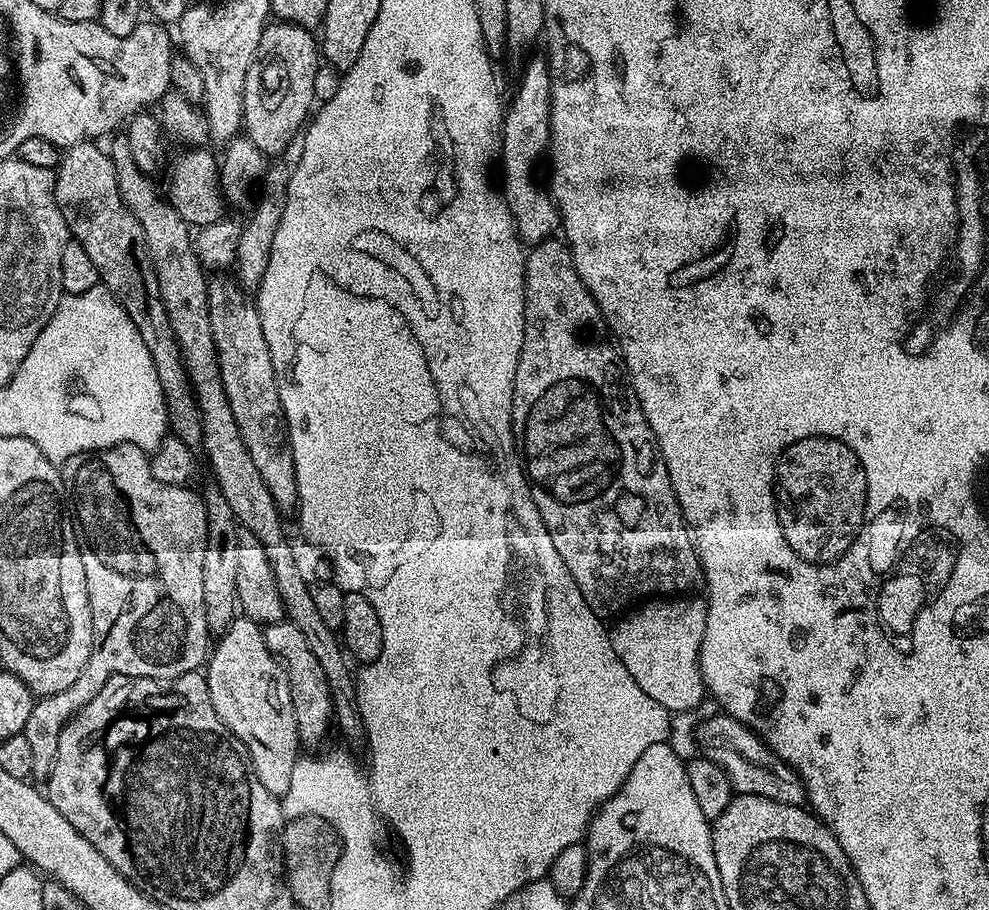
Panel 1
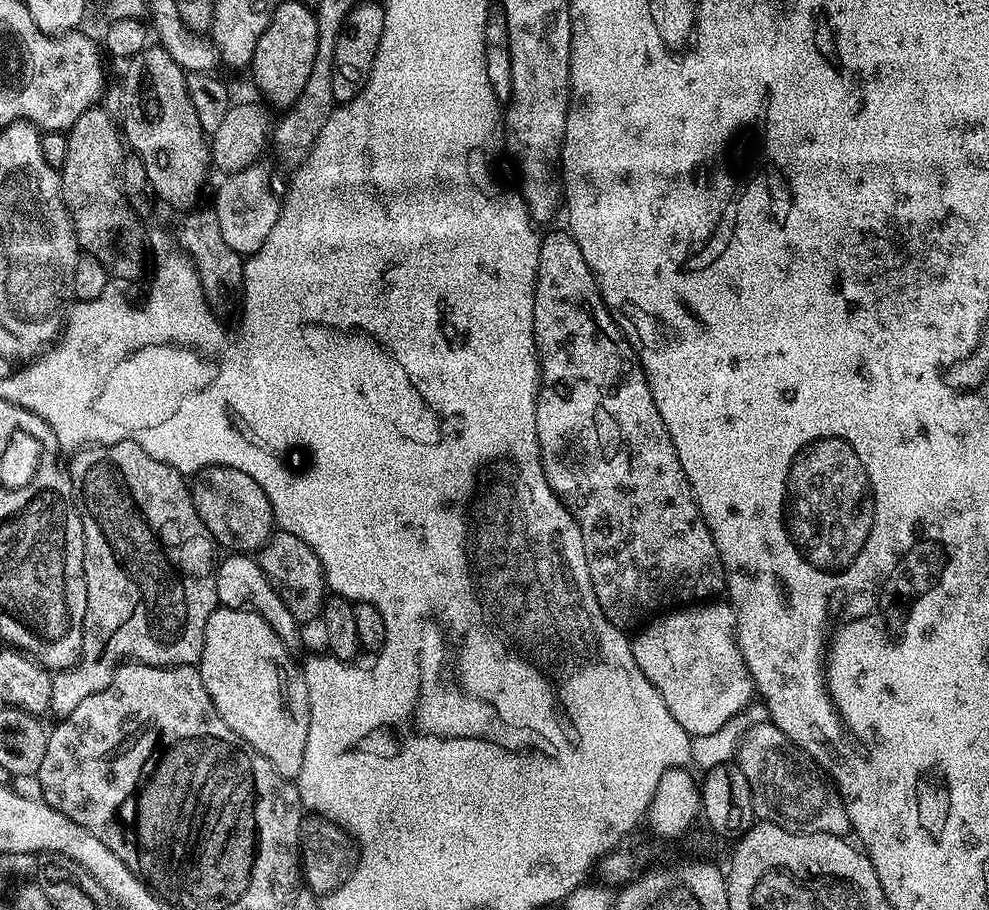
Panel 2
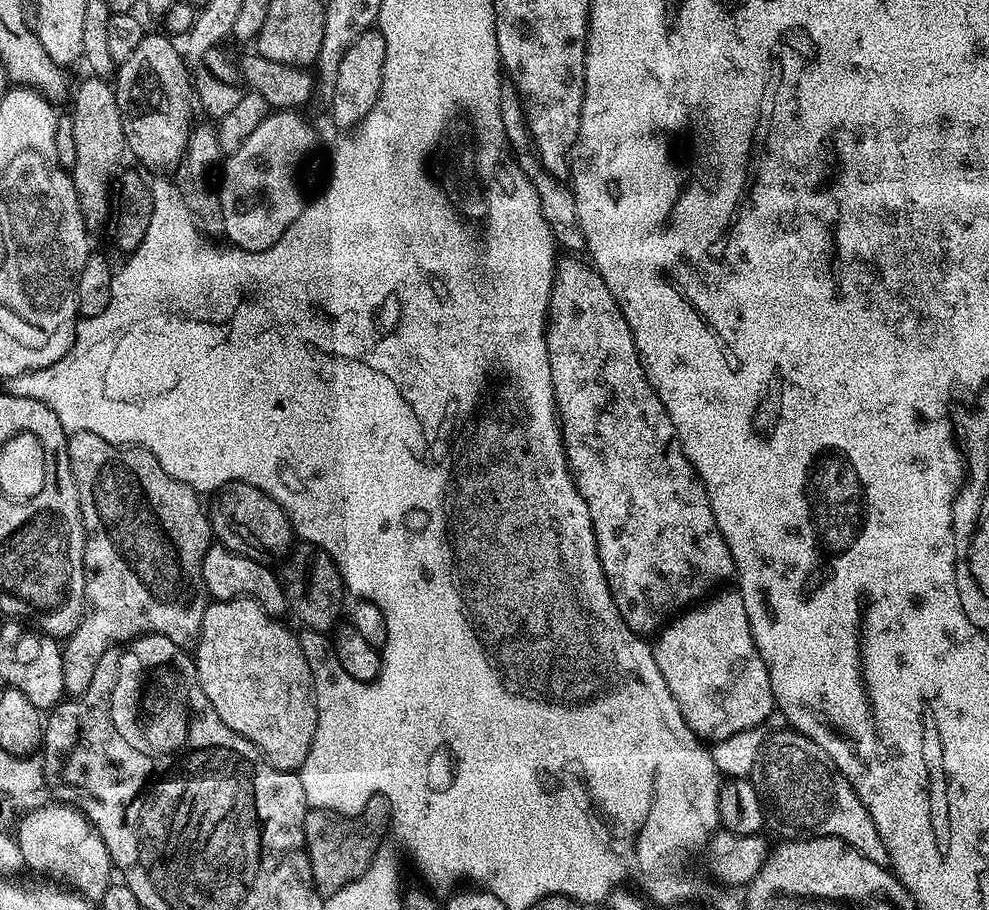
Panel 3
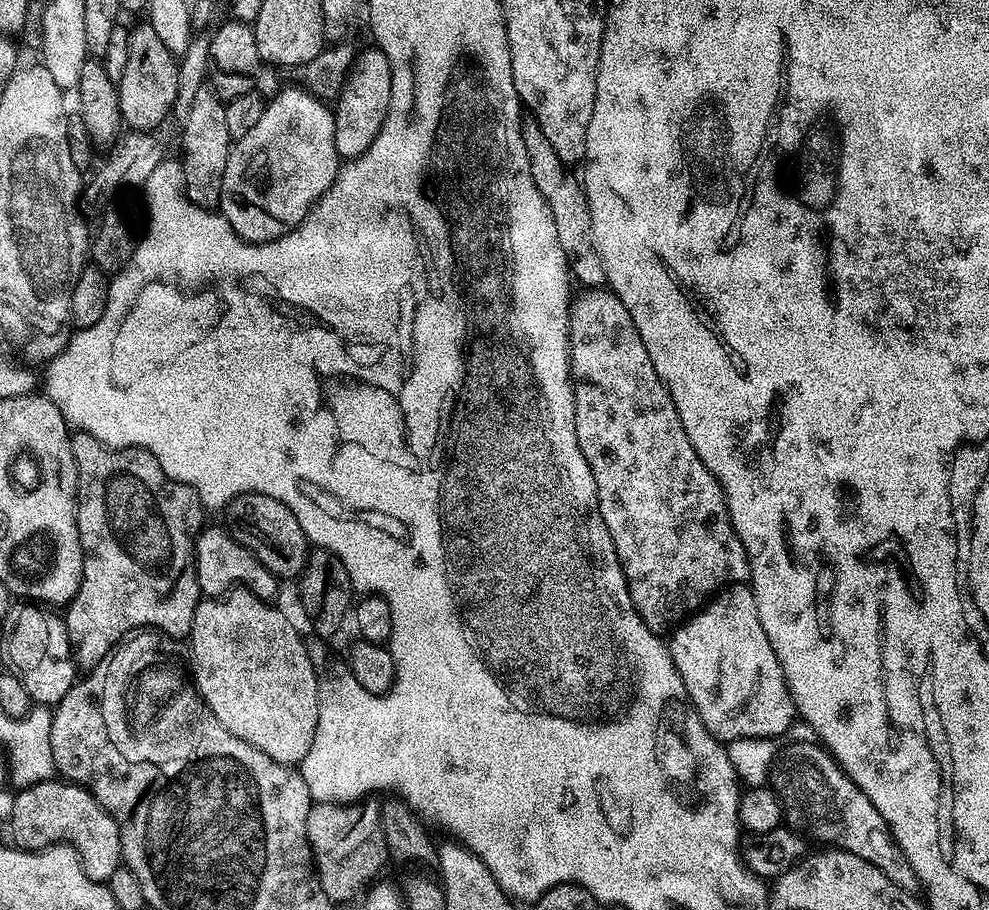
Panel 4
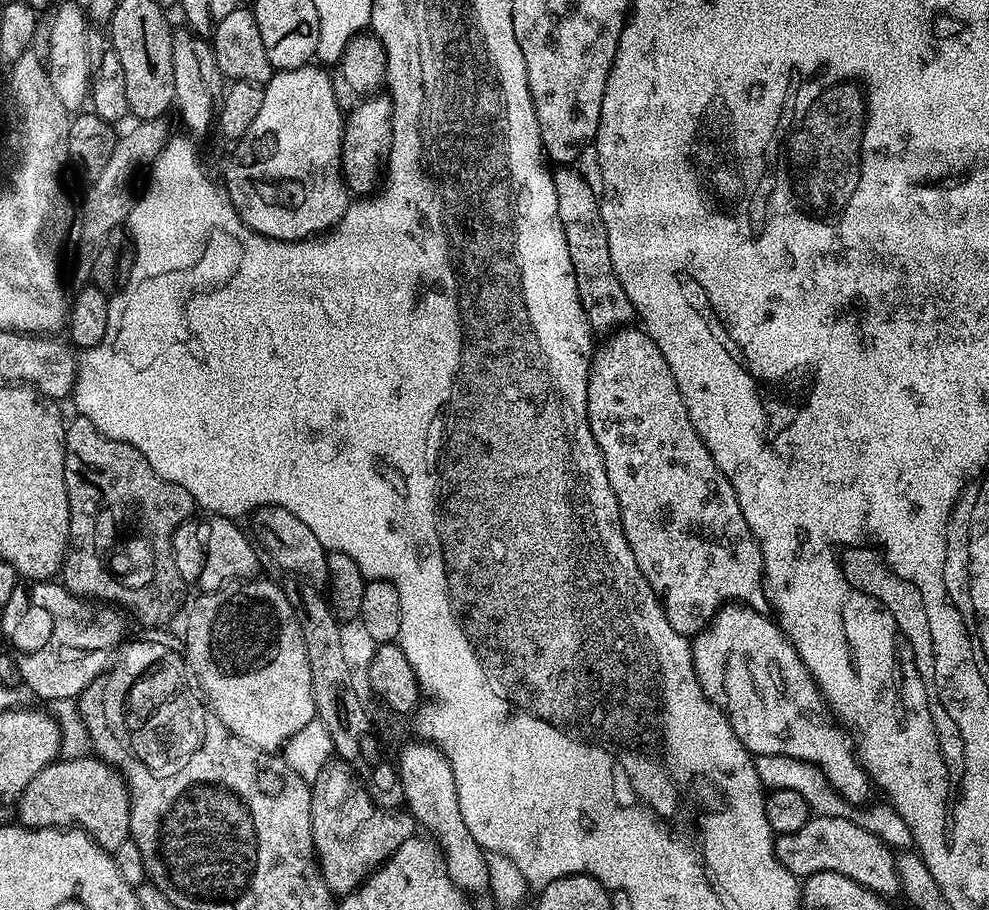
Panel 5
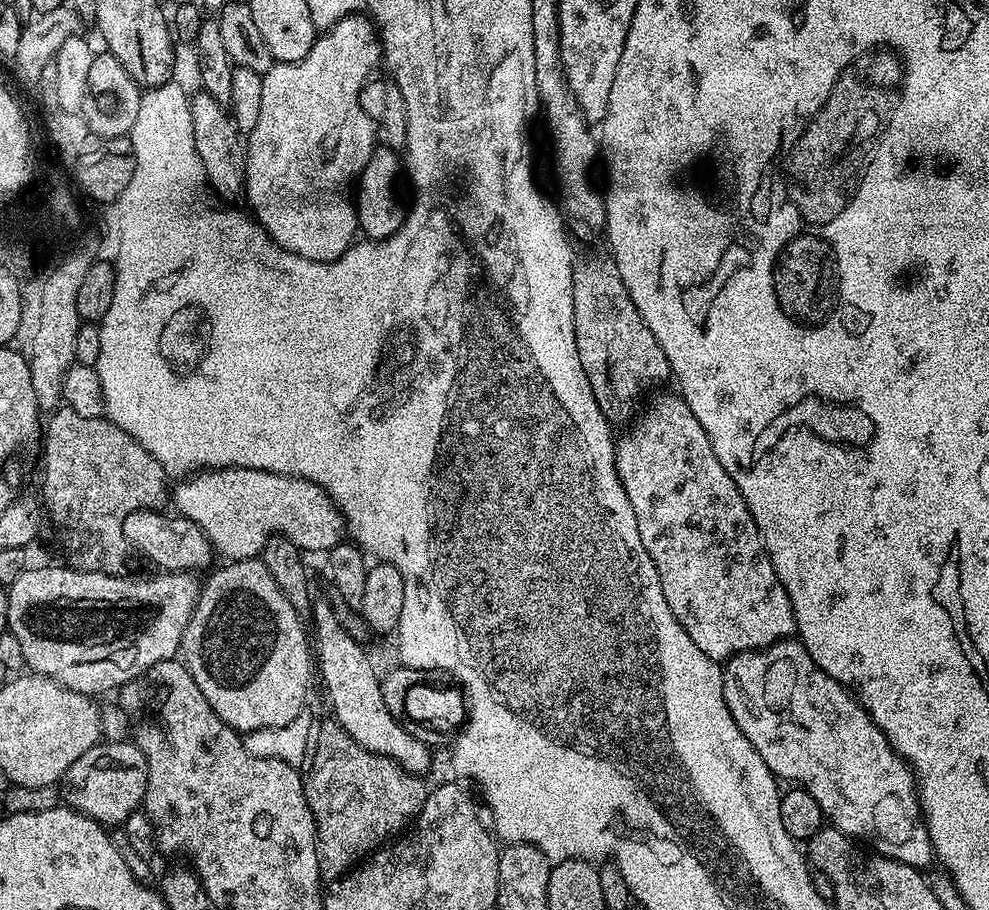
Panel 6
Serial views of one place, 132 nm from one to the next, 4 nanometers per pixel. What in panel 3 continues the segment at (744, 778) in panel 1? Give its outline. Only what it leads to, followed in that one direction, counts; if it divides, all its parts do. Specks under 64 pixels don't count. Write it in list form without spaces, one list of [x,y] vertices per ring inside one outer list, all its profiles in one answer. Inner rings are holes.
[[[795,730],[771,733],[763,744],[750,775],[758,798],[764,804],[764,823],[789,840],[807,840],[809,836],[839,836],[854,846],[870,862],[888,864],[888,851],[874,826],[874,818],[862,806],[850,782],[838,770],[833,759],[812,739]]]

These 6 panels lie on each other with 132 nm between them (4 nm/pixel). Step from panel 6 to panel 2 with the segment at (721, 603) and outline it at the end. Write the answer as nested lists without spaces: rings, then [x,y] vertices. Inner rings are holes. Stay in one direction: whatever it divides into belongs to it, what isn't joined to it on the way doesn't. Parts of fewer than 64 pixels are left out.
[[[567,230],[547,232],[543,233],[540,242],[538,274],[534,290],[534,334],[536,354],[540,358],[539,387],[536,390],[536,442],[540,451],[541,468],[550,490],[564,503],[582,530],[586,566],[590,566],[594,594],[598,598],[598,606],[602,606],[602,614],[606,614],[606,618],[614,626],[628,630],[631,629],[631,624],[639,625],[649,614],[656,614],[661,610],[675,610],[697,602],[708,602],[719,597],[716,595],[719,592],[721,595],[726,588],[724,563],[718,554],[718,546],[714,546],[714,538],[709,534],[708,527],[705,526],[703,519],[698,518],[692,488],[682,470],[682,462],[678,462],[678,454],[666,430],[666,422],[662,422],[662,414],[658,414],[658,406],[654,406],[654,398],[650,394],[650,386],[646,382],[646,374],[642,370],[636,351],[633,350],[630,341],[624,337],[623,330],[608,313],[594,274],[590,266],[586,266],[586,258],[582,258],[582,250],[578,250],[578,242],[574,242],[571,232]]]

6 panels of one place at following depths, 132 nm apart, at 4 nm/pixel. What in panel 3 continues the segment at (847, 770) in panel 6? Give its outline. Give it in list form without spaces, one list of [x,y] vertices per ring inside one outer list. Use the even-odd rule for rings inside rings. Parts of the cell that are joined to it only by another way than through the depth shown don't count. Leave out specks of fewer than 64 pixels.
[[[739,591],[723,592],[716,594],[721,594],[721,596],[713,595],[711,598],[705,599],[699,606],[689,607],[679,613],[671,622],[665,624],[655,637],[652,650],[654,658],[658,662],[658,670],[662,670],[662,678],[666,678],[666,686],[670,686],[670,694],[674,698],[674,702],[678,702],[678,710],[682,710],[682,718],[686,718],[690,730],[694,730],[694,734],[705,742],[717,742],[730,738],[731,735],[750,730],[752,727],[763,725],[767,721],[767,716],[774,712],[774,701],[770,690],[770,674],[766,670],[766,662],[762,658],[762,654],[758,654],[758,646],[754,642],[754,634],[750,630],[750,618],[746,618],[746,606],[742,602]]]

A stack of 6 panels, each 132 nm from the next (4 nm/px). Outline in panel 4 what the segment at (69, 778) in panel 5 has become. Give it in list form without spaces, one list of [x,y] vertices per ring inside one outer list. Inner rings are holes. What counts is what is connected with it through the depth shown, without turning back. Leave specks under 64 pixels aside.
[[[63,778],[43,780],[28,788],[21,788],[12,800],[12,840],[15,847],[25,850],[50,848],[53,844],[70,844],[80,855],[84,864],[84,873],[93,882],[107,882],[110,874],[121,867],[120,827],[115,818],[81,784],[71,783]]]

